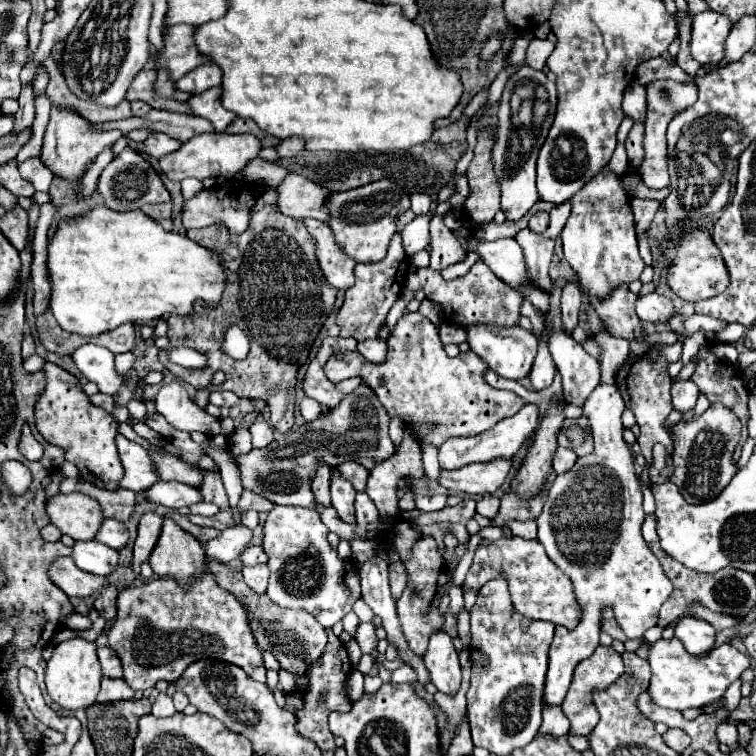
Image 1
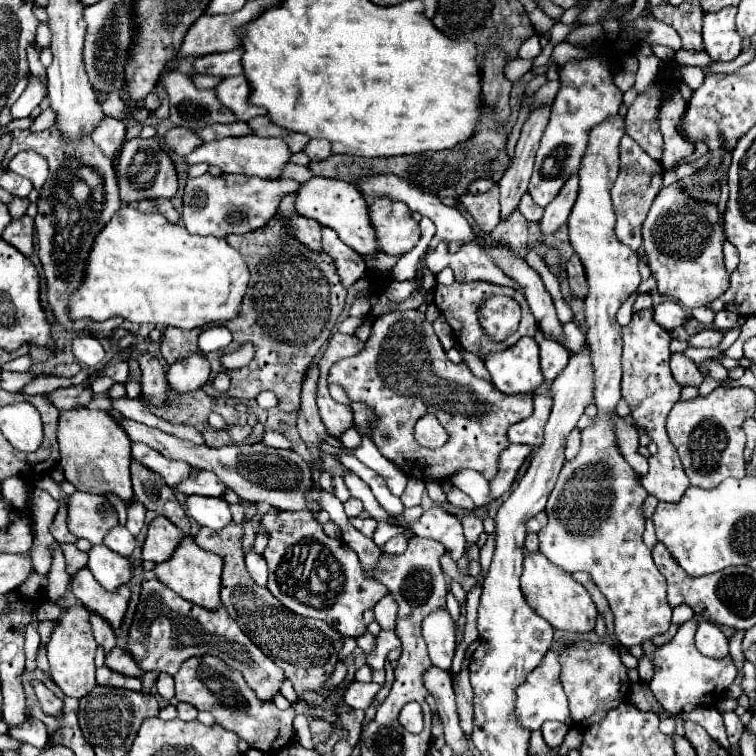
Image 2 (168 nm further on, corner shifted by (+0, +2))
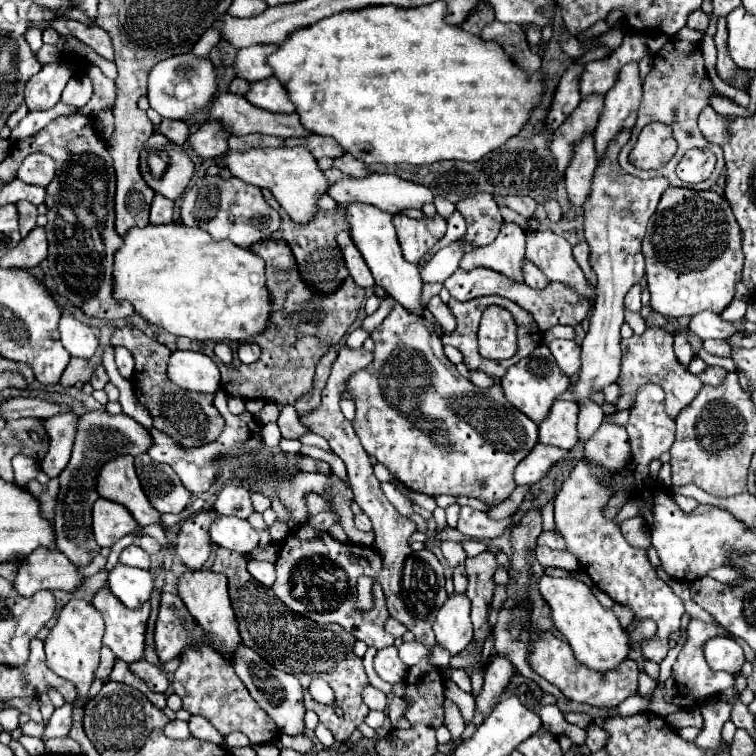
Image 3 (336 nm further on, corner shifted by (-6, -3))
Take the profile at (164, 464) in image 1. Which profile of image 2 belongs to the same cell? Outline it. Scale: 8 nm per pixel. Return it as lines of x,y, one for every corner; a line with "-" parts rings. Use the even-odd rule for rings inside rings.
198,469
196,475
186,475
186,479
178,483
178,491
182,493
198,493
210,497
222,497
224,489
226,489
224,483
220,483
218,477
212,475
212,471
204,471
204,469

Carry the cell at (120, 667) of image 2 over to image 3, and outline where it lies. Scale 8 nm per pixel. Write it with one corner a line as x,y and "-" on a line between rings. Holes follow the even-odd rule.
146,660
134,662
134,664
130,664
130,668
132,668
132,672
138,674
154,692
166,692
166,690
168,690
170,682
168,682
168,676
166,676
166,672
164,672
162,668
154,666
154,664
146,662

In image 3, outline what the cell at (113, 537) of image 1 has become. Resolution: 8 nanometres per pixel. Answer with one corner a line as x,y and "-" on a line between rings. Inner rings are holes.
128,546
122,554
120,554
120,562
126,566
136,566
142,570
150,570
150,554
144,552
140,546

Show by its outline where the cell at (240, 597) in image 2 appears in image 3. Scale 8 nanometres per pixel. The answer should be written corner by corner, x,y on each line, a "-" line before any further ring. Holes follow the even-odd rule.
226,548
216,550
216,560
212,570
218,574
224,574
228,578
228,592
232,600
232,608
236,612
238,624
240,624
240,636
242,642
258,652
262,660
266,660
270,666
294,674
304,692
308,692
308,686
314,678
322,678
328,682
328,686
336,694
336,706
344,710
344,716
336,716
334,706
326,706
316,702
310,694
306,694
308,710
314,710
320,718
320,722
334,734
336,742
346,742
352,732
364,722
366,714
370,712
368,706
362,702
362,688
368,686
368,678
362,666
362,660
354,656
354,636
346,632
338,624
318,624
308,620
302,614
292,612
274,596
272,588
266,588
258,584
248,572
246,572
248,558
240,556
238,552
230,552

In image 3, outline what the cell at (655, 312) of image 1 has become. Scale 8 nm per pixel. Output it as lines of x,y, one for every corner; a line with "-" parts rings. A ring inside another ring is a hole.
700,312
700,314
692,316
688,330
692,334
700,336
702,340
708,340
708,338
726,340
726,338
732,338
738,332
732,322
722,320
720,314
714,314
714,312

